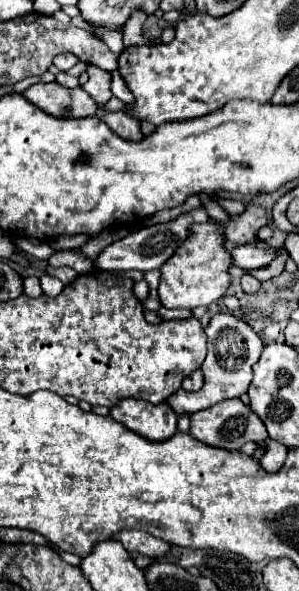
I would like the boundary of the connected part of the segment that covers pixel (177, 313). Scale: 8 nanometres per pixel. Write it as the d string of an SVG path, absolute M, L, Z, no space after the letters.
M161 307L157 312L160 314L160 316L162 316L163 320L187 319L193 316L189 309L168 310L164 307Z

